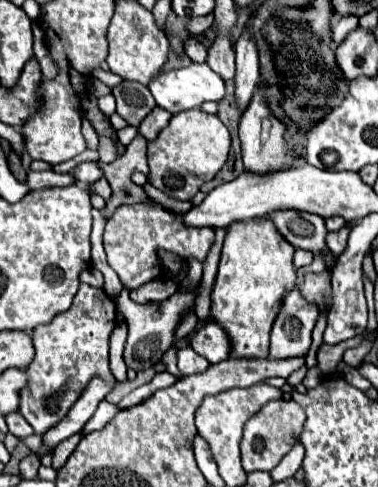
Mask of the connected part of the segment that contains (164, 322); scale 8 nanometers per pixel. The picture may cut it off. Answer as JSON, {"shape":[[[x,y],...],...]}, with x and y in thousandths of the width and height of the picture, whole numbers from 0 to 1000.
{"shape":[[[325,591],[320,608],[310,612],[310,637],[320,637],[320,645],[325,645],[325,653],[331,653],[336,669],[341,669],[341,690],[336,690],[331,723],[325,723],[336,756],[352,756],[352,760],[368,764],[368,760],[399,756],[410,743],[426,739],[421,719],[426,719],[426,731],[431,731],[431,723],[458,706],[458,682],[463,682],[463,674],[474,665],[474,653],[484,649],[489,637],[511,632],[516,604],[521,604],[521,595],[468,600],[447,616],[431,620],[431,632],[415,632],[415,628],[394,628],[394,624],[357,624],[341,612],[341,600]]]}

